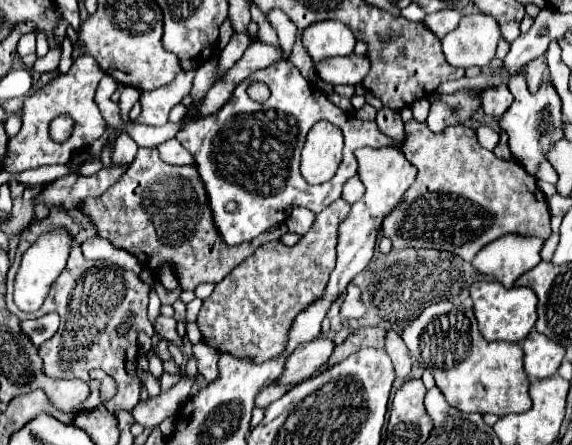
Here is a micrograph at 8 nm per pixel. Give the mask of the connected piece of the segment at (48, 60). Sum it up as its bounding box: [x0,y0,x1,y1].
[34,50,60,72]

